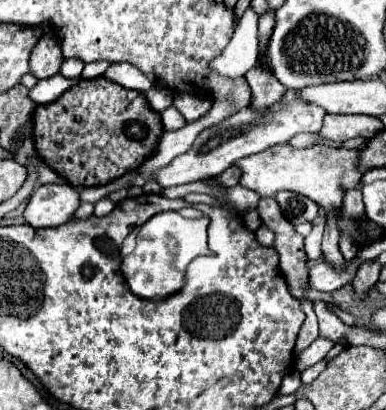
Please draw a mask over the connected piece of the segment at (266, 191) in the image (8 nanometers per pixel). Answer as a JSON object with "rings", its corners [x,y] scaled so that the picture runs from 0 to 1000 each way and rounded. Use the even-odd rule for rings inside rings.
{"rings":[[[715,351],[684,371],[637,380],[617,390],[611,405],[627,415],[622,449],[668,468],[674,478],[710,478],[725,463],[772,468],[798,478],[824,502],[845,512],[845,561],[834,585],[834,624],[850,644],[891,644],[891,629],[876,610],[881,561],[870,551],[870,517],[886,507],[886,483],[902,463],[933,449],[933,415],[927,415],[927,371],[896,361],[860,361],[860,356],[803,356],[803,361],[756,361],[746,351]]]}

